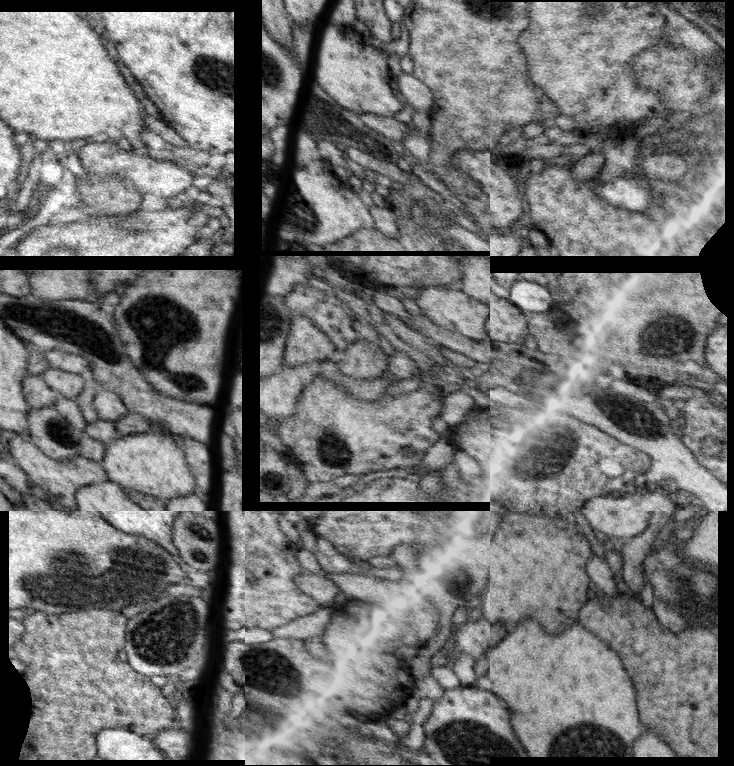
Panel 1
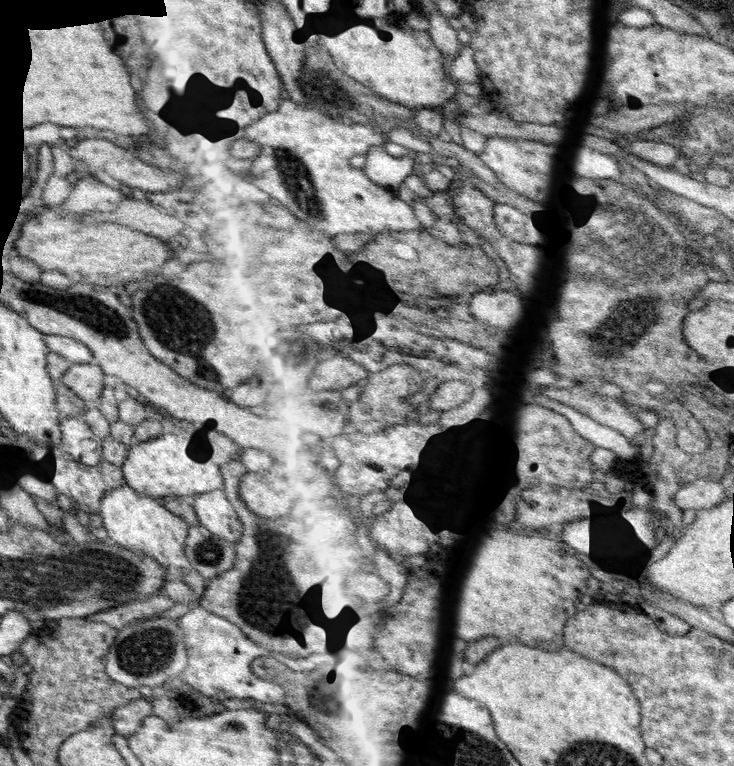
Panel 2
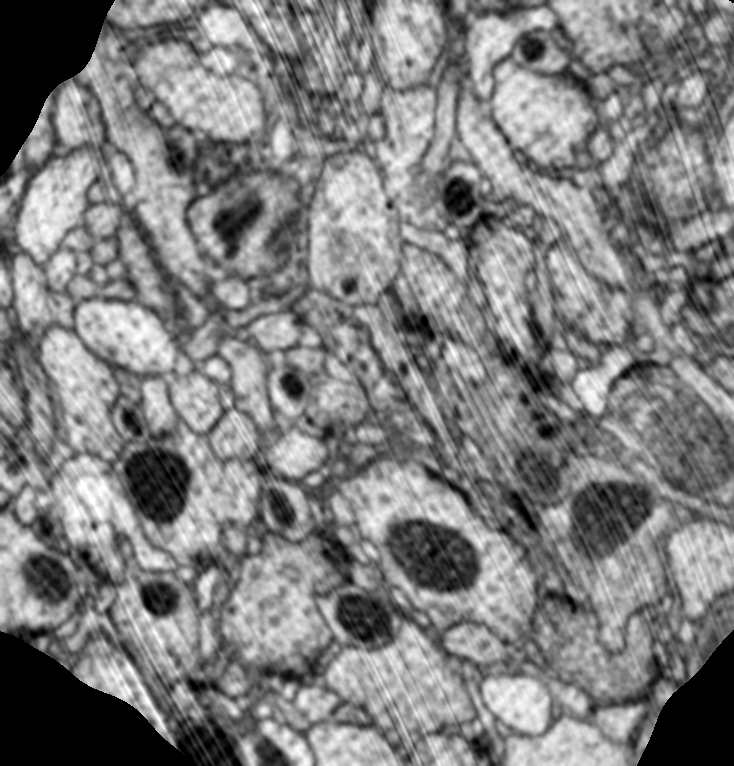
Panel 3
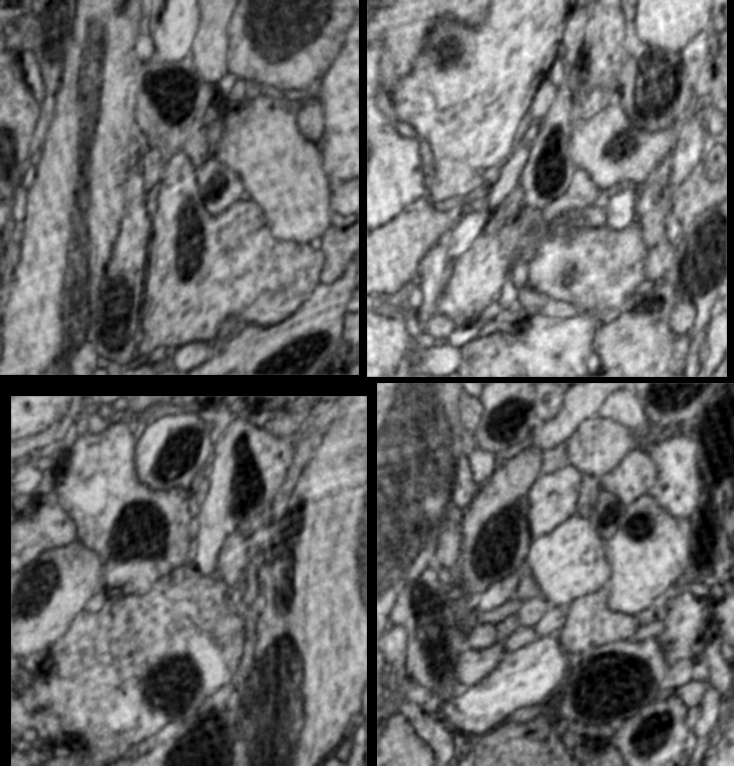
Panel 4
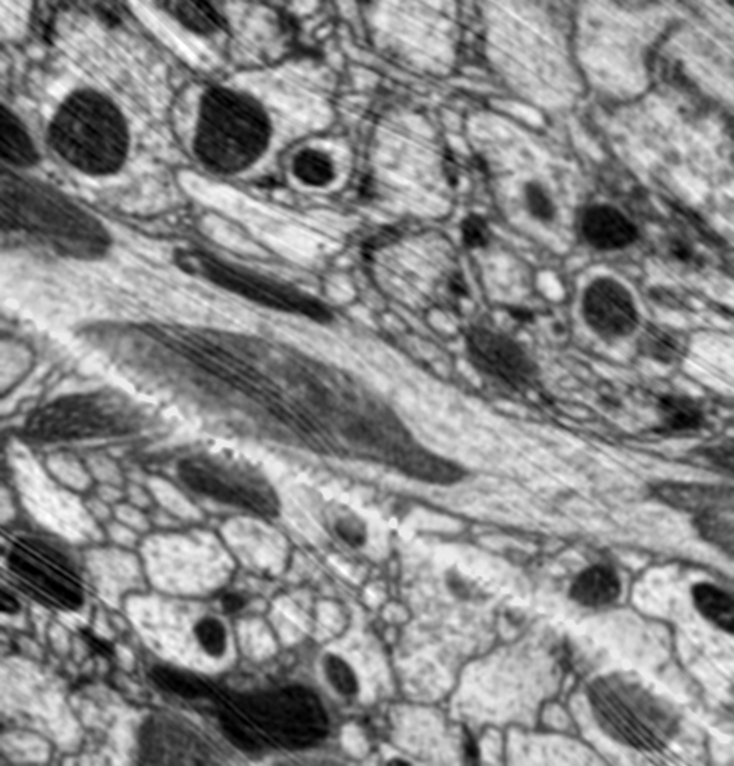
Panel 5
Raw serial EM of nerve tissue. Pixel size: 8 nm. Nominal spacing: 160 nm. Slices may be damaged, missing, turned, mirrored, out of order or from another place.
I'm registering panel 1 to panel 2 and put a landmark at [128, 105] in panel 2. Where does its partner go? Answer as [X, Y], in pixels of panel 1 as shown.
[109, 111]

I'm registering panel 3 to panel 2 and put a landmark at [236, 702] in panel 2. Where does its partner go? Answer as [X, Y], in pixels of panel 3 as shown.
[80, 552]

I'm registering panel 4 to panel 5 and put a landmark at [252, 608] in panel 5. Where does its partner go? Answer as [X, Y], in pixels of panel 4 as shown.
[621, 485]

